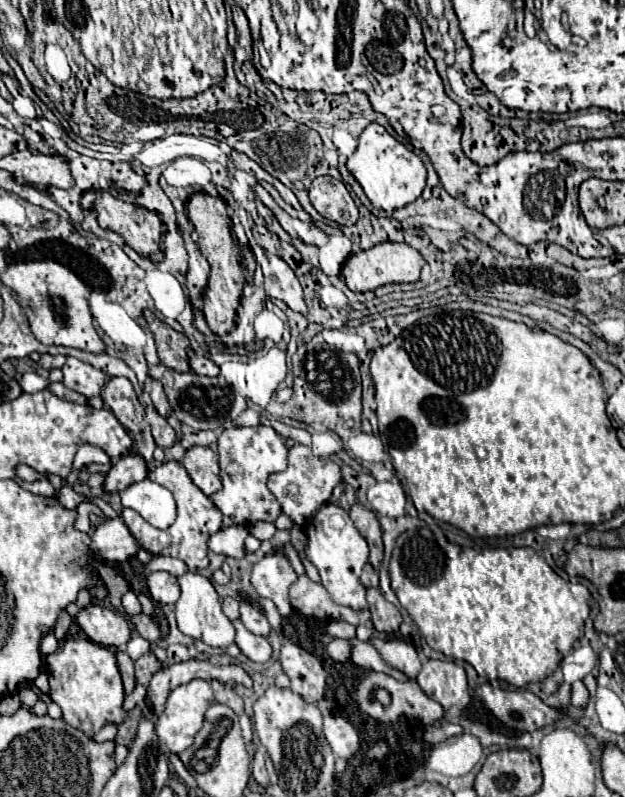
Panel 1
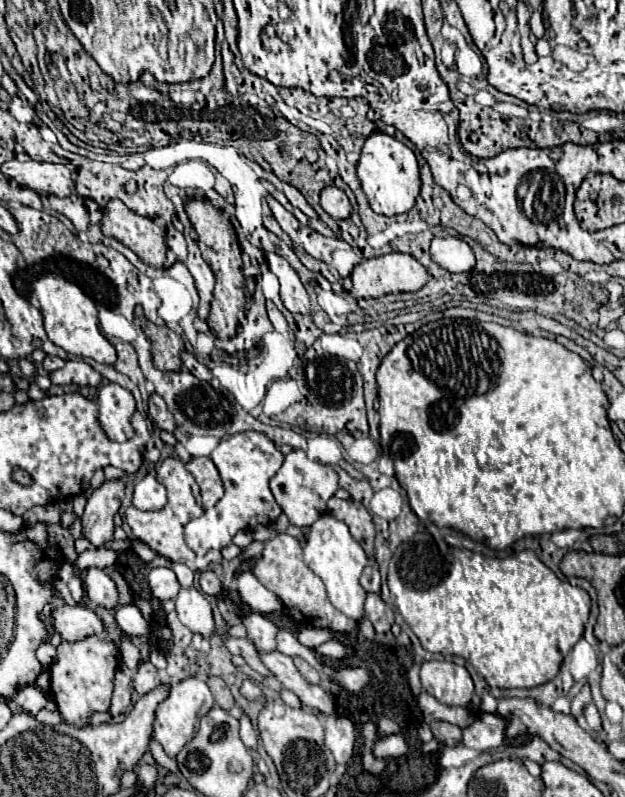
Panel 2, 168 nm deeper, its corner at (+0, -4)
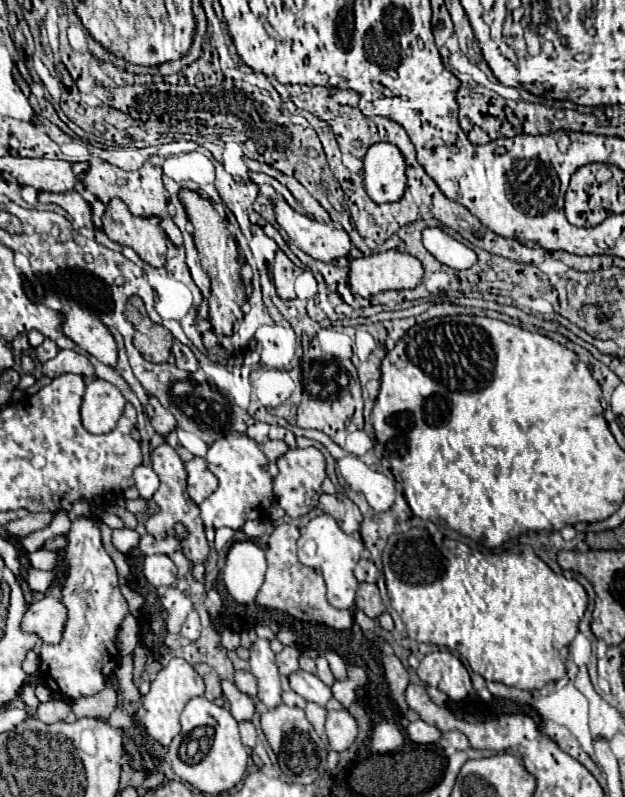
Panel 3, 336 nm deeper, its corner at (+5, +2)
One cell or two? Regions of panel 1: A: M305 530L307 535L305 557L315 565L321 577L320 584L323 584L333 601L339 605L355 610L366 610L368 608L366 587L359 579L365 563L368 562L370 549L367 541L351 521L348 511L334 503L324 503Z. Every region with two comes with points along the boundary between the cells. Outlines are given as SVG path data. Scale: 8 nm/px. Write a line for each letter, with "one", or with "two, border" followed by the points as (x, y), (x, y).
A: one

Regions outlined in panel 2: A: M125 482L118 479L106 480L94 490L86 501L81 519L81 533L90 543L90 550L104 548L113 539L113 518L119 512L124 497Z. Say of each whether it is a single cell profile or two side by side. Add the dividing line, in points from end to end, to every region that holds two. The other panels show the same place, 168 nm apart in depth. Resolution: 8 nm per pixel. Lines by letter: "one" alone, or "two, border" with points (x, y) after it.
A: one

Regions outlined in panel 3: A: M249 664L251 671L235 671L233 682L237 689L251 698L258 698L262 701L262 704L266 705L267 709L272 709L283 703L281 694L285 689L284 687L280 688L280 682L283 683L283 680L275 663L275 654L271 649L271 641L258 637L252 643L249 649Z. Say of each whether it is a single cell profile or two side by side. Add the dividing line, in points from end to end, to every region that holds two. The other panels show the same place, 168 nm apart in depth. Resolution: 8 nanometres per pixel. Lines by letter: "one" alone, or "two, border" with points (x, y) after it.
A: two, border (251, 671), (251, 674), (257, 681), (257, 697)

